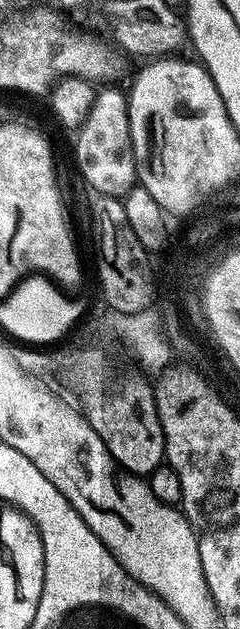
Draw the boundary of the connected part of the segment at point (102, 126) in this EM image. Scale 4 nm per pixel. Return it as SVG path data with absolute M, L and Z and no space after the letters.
M115 86L96 91L95 101L75 140L75 164L83 180L100 196L126 197L137 184L135 151L131 145L127 98Z

